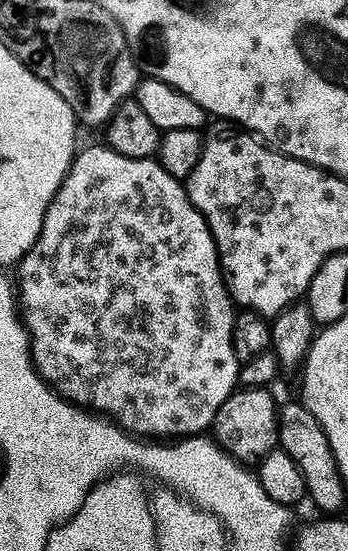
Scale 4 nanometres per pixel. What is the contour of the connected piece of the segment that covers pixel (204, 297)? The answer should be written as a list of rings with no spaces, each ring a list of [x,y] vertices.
[[[100,145],[101,146],[89,146],[82,154],[80,151],[80,153],[74,157],[72,166],[70,166],[69,171],[65,173],[65,179],[62,180],[61,186],[54,192],[53,199],[48,208],[45,209],[45,219],[41,224],[39,236],[31,249],[25,253],[23,259],[23,266],[26,266],[26,268],[29,269],[25,274],[25,278],[30,282],[29,302],[33,305],[29,310],[29,318],[27,314],[27,317],[24,319],[25,329],[29,331],[29,353],[33,359],[33,366],[38,374],[40,374],[62,398],[82,408],[88,408],[98,415],[108,416],[110,419],[115,420],[116,425],[120,426],[122,430],[126,430],[134,436],[140,436],[142,439],[146,440],[178,440],[200,435],[202,432],[208,431],[210,427],[212,427],[213,418],[219,412],[223,400],[227,400],[227,396],[231,396],[233,391],[238,389],[239,386],[239,363],[233,348],[235,303],[233,299],[229,297],[229,290],[225,286],[225,278],[221,274],[221,264],[217,261],[217,245],[211,236],[211,232],[207,228],[205,217],[191,204],[191,200],[187,196],[182,179],[168,174],[156,157],[132,158],[131,156],[123,156],[119,152],[110,150],[108,145]]]

